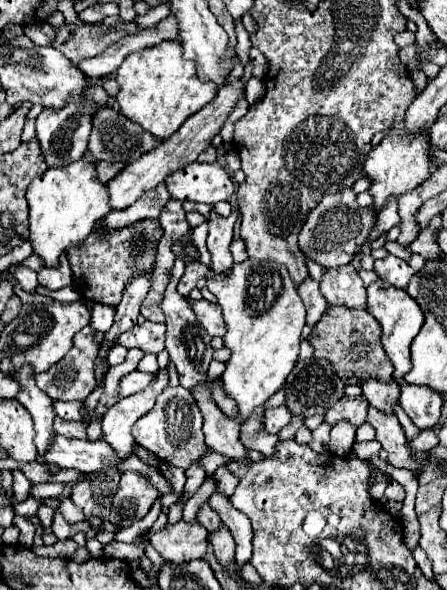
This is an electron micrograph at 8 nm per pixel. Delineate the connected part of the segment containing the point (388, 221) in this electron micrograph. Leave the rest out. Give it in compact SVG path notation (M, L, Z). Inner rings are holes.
M391 200L381 212L381 218L377 218L377 222L375 222L375 226L373 226L373 230L371 230L371 236L369 236L369 240L367 242L363 242L359 248L357 248L357 252L355 252L355 258L375 240L375 238L379 238L383 232L387 232L387 228L393 228L395 224L399 224L399 212L397 212L397 200Z

